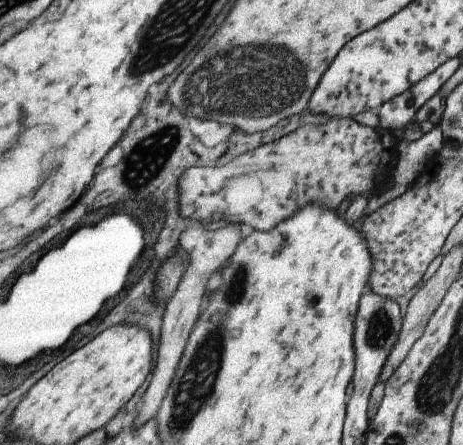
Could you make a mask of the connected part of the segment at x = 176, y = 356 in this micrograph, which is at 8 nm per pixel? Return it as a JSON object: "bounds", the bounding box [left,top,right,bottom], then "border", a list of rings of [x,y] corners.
{"bounds":[133,220,241,429],"border":[[[190,220],[188,227],[180,233],[180,246],[188,253],[188,265],[186,265],[186,271],[180,279],[179,287],[176,287],[176,291],[170,295],[167,309],[164,311],[162,331],[160,331],[160,341],[158,341],[158,353],[156,353],[156,365],[152,371],[150,385],[141,399],[142,403],[138,415],[133,420],[134,425],[136,425],[134,429],[140,429],[144,423],[148,423],[160,411],[162,401],[167,395],[176,369],[180,364],[180,359],[184,354],[188,337],[190,337],[204,307],[206,285],[214,273],[221,271],[226,261],[230,259],[230,255],[236,251],[241,239],[240,223],[231,222],[226,227],[208,231],[199,222]]]}

